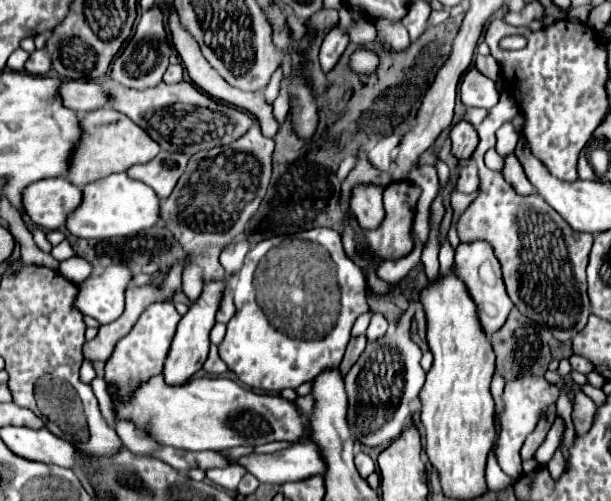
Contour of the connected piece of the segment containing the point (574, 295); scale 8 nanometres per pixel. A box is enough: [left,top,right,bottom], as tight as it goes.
[456,93,594,341]

